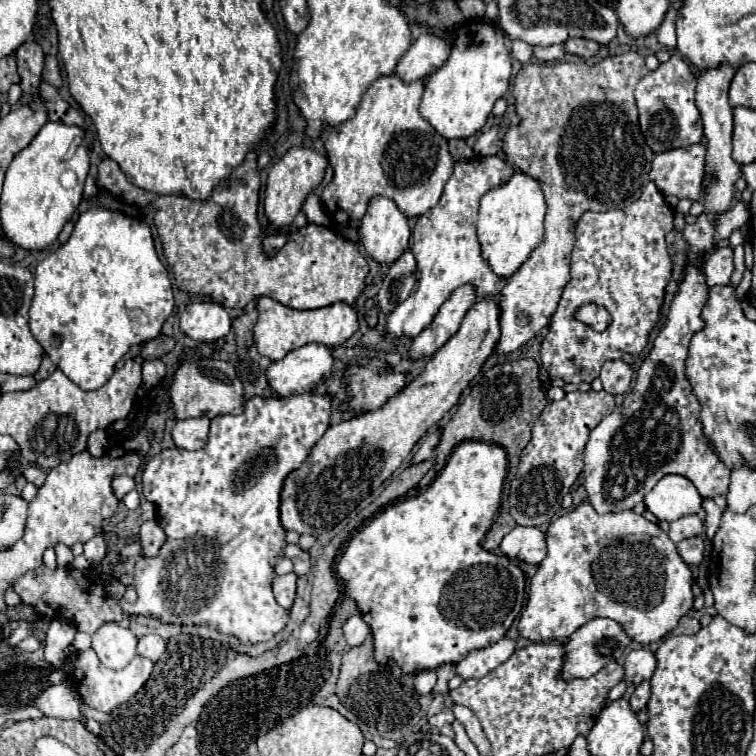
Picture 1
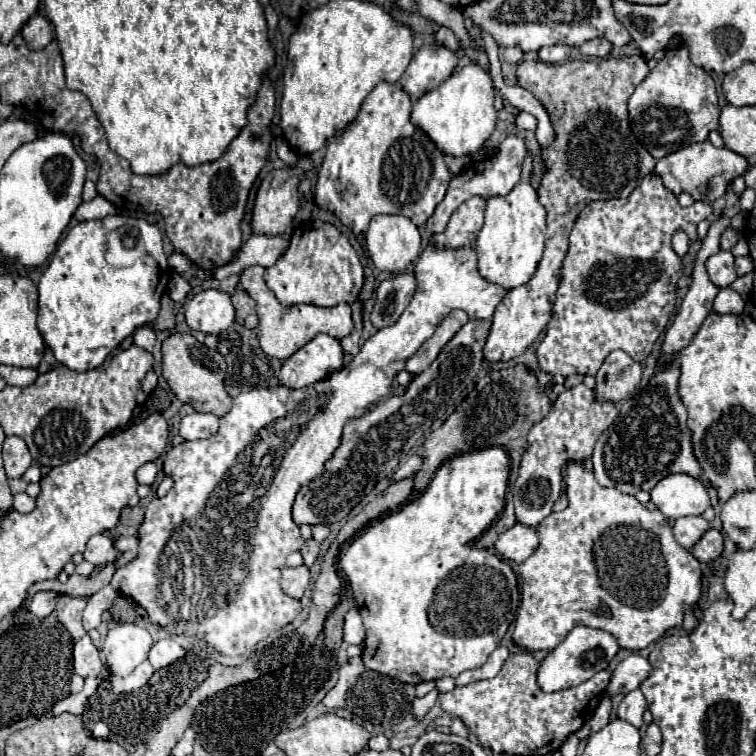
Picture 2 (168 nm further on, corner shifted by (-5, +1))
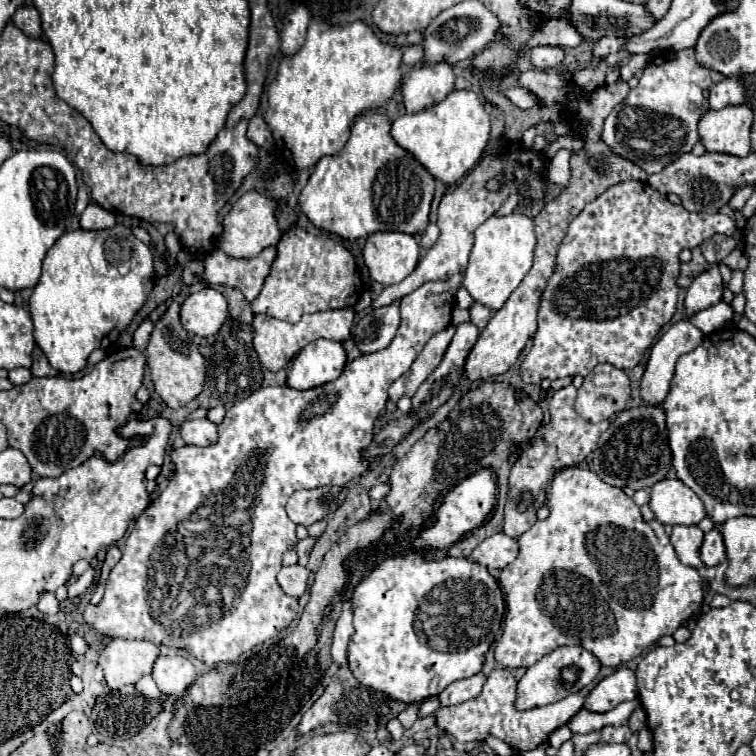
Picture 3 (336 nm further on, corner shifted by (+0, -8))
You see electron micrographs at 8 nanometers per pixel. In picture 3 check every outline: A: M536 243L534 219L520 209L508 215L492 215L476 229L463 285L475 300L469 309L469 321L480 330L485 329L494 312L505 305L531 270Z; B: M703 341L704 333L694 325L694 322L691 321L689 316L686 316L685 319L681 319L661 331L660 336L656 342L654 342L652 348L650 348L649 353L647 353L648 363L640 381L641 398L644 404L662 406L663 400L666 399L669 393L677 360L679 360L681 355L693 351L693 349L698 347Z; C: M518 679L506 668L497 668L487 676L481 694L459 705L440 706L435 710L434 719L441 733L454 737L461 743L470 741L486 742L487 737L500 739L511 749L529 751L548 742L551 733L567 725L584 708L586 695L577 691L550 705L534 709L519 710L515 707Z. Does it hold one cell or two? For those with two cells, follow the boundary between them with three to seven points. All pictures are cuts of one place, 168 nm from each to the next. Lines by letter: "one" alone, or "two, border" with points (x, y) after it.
A: two, border (475, 301), (478, 300), (488, 306), (493, 312)
B: one
C: one

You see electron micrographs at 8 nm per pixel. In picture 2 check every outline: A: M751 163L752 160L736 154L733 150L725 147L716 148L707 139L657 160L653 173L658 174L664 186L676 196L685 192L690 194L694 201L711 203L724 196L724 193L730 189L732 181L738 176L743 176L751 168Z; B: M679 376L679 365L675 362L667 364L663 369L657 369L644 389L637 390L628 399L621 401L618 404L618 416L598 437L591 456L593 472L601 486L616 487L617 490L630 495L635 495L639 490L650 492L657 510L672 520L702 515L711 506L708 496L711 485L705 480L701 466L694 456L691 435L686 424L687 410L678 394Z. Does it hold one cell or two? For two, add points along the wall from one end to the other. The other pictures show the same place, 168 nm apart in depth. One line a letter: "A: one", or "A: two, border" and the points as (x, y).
A: one
B: two, border (707, 489), (697, 477), (689, 473), (677, 472), (666, 475), (648, 491)

